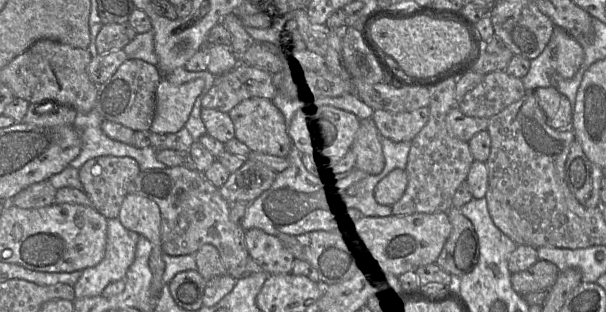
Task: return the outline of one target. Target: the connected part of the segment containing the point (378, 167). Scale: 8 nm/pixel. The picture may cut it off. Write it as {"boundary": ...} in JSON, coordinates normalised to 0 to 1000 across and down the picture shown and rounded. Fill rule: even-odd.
{"boundary":[[[614,378],[594,385],[581,462],[586,532],[592,545],[612,561],[622,561],[632,545],[635,510],[629,462],[630,439]]]}

